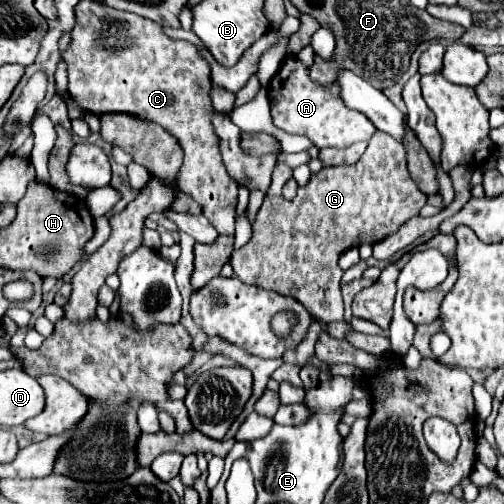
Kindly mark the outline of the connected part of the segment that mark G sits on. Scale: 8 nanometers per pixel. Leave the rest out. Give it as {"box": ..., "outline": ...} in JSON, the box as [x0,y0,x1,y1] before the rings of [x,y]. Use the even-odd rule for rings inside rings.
{"box":[231,132,427,322],"outline":[[[375,132],[365,154],[359,162],[351,166],[331,166],[323,168],[319,174],[313,174],[307,186],[297,190],[293,200],[283,200],[281,196],[265,196],[263,206],[259,208],[257,222],[253,226],[253,238],[231,256],[231,266],[235,276],[245,284],[253,284],[265,290],[273,290],[283,296],[291,296],[301,302],[307,312],[323,322],[341,322],[343,320],[343,298],[341,298],[341,276],[337,260],[339,254],[351,246],[359,246],[359,230],[367,228],[367,238],[383,240],[389,234],[397,232],[401,224],[417,216],[425,206],[427,196],[417,188],[407,170],[405,148],[399,142],[393,142],[389,134]]]}

